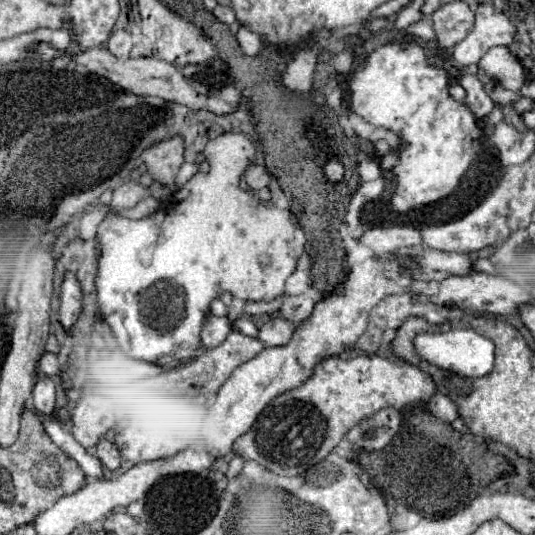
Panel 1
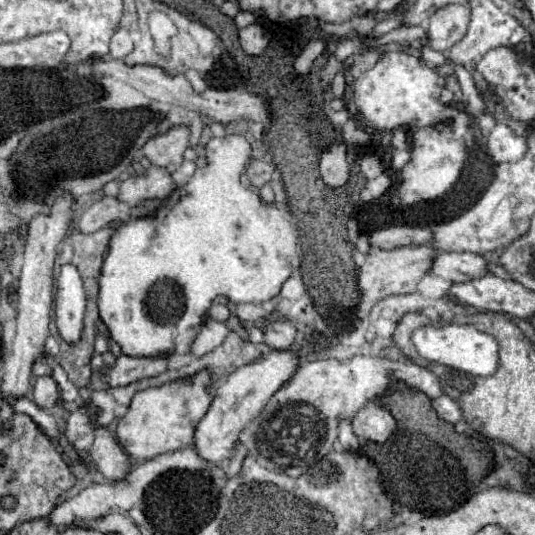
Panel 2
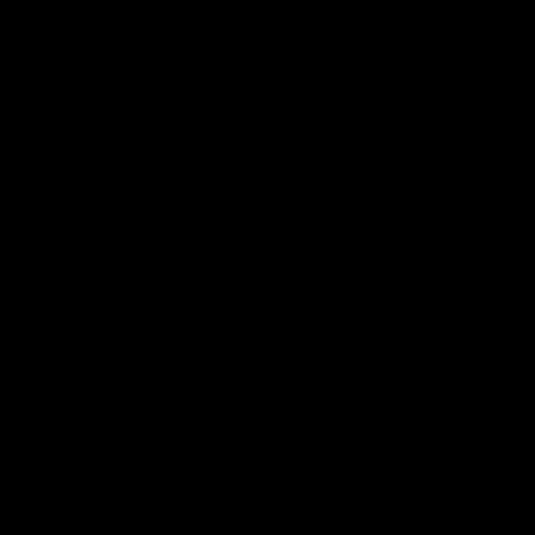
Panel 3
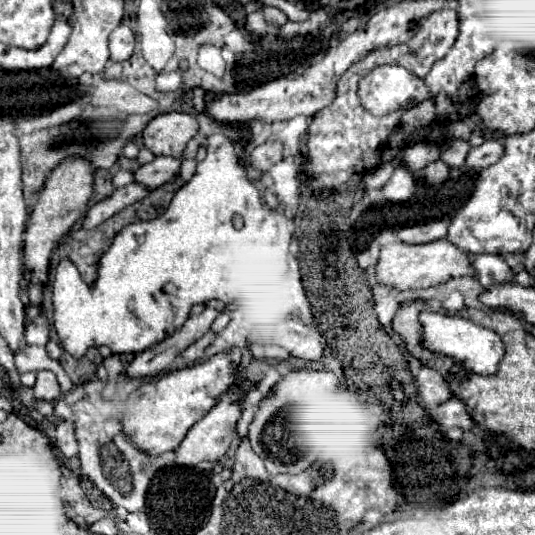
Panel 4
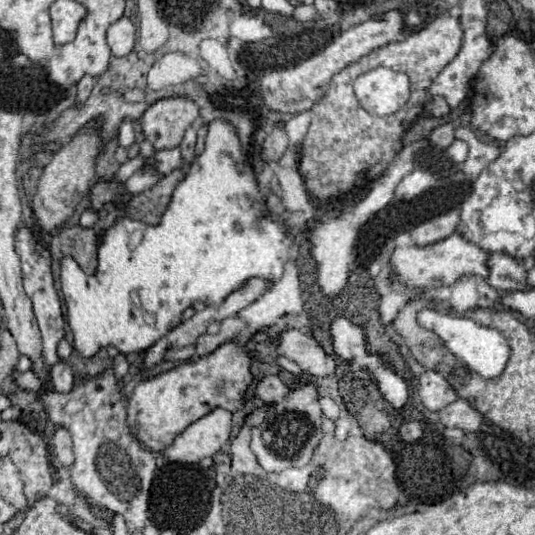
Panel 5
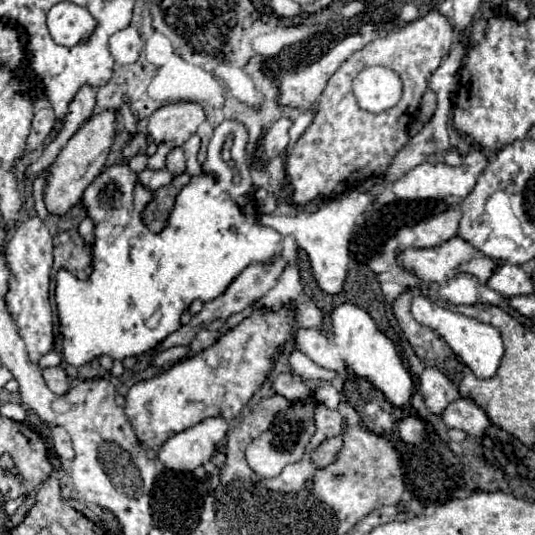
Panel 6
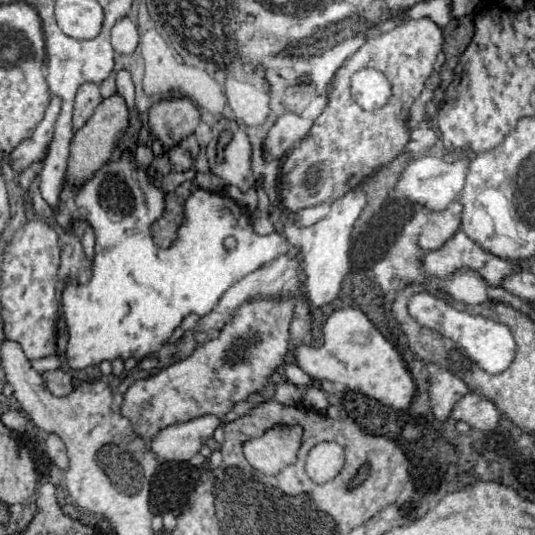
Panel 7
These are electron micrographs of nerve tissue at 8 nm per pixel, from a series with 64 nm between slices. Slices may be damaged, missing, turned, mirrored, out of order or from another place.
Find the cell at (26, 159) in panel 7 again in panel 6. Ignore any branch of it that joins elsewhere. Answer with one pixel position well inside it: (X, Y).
(42, 125)

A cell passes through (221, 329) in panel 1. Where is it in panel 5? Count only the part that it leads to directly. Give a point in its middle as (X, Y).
(184, 354)

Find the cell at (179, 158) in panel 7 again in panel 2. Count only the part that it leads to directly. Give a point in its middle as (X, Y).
(157, 184)

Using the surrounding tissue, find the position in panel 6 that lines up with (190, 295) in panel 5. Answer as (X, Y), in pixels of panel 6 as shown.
(191, 294)

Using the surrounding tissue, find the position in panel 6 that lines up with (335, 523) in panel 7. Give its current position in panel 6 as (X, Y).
(336, 513)

